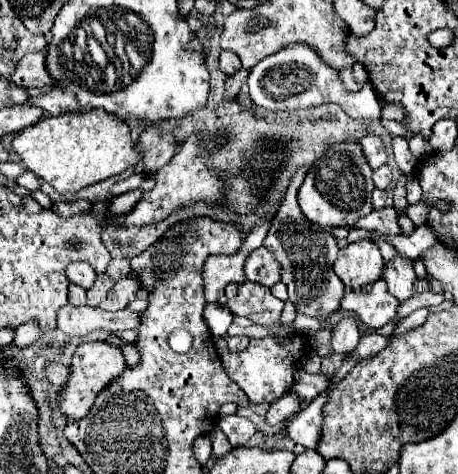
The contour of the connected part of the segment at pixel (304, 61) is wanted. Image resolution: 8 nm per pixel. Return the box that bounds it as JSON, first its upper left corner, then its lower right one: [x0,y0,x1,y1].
[248,43,382,123]

